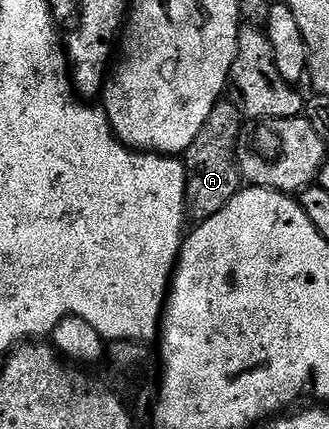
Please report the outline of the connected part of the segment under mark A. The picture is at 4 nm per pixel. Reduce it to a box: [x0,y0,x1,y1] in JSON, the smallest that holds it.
[184,100,244,223]

